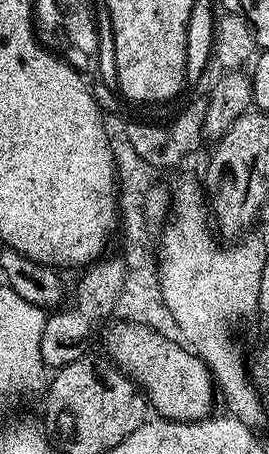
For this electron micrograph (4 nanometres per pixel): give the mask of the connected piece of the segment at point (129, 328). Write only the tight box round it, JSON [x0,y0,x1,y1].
[105,320,215,422]

